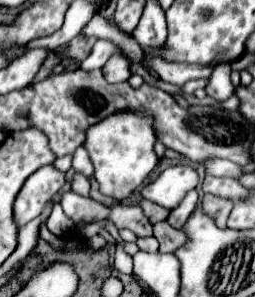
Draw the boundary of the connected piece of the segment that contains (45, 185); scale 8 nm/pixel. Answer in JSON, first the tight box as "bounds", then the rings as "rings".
{"bounds":[16,165,66,229],"rings":[[[46,165],[32,173],[32,177],[28,177],[24,189],[20,189],[16,197],[16,227],[20,229],[28,221],[36,219],[42,213],[44,205],[62,189],[64,183],[66,175],[52,165]]]}

